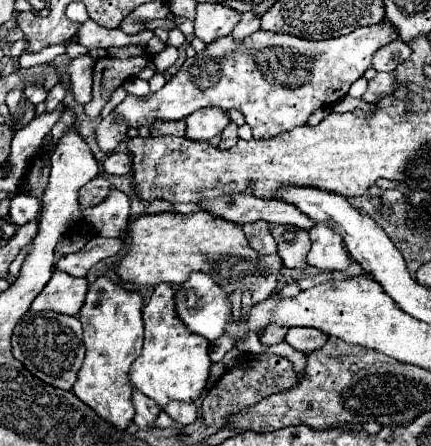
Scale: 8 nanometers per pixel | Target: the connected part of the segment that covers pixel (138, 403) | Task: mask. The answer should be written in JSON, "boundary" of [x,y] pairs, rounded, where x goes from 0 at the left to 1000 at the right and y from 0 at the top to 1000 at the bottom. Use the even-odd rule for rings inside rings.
{"boundary":[[[309,877],[309,908],[313,908],[313,935],[309,935],[309,948],[323,957],[323,962],[336,962],[336,957],[355,957],[374,913],[364,913],[364,904],[355,904],[355,895],[346,895],[341,886],[332,886],[327,877]]]}

